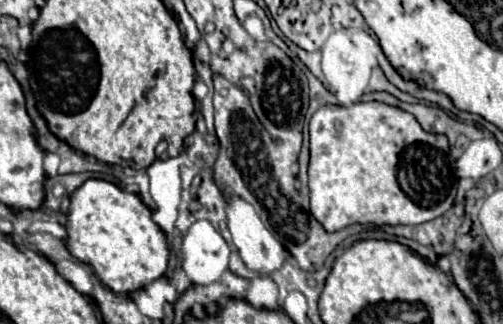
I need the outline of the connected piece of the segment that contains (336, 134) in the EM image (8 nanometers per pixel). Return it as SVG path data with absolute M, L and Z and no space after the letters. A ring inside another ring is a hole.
M383 104L321 106L309 120L311 214L327 232L355 222L423 224L445 214L457 194L457 176L443 134L425 132L413 114Z

